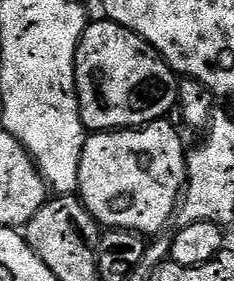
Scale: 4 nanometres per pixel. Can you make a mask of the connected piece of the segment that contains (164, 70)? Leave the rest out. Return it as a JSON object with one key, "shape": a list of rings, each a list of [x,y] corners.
{"shape":[[[100,18],[100,21],[89,23],[88,27],[84,29],[80,45],[76,51],[76,96],[80,100],[80,117],[84,123],[85,129],[89,133],[95,134],[97,132],[111,132],[113,130],[123,130],[125,128],[138,128],[145,124],[152,124],[155,120],[165,119],[169,114],[168,111],[175,109],[178,104],[178,76],[173,72],[161,56],[159,56],[154,49],[149,46],[138,34],[134,34],[130,30],[126,30],[122,26],[118,26],[110,19]]]}

